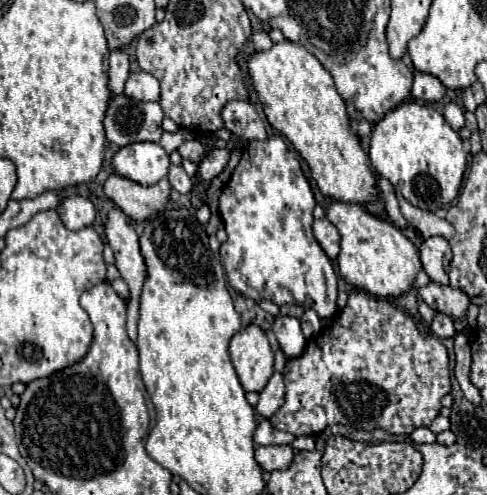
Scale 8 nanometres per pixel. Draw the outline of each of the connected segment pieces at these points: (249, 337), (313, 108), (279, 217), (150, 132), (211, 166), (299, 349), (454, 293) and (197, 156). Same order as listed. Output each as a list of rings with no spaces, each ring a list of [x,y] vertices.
[[[250,324],[230,340],[230,358],[246,392],[260,392],[274,374],[274,354],[264,332]]]
[[[284,40],[274,44],[270,50],[250,54],[248,76],[264,106],[268,124],[286,136],[298,150],[320,192],[332,200],[362,202],[374,214],[386,216],[380,190],[376,188],[376,178],[370,172],[368,154],[364,152],[358,136],[348,130],[346,104],[320,60],[302,44]]]
[[[270,136],[268,140],[250,140],[244,146],[242,160],[232,172],[222,196],[220,196],[220,216],[228,232],[228,240],[220,246],[220,260],[226,270],[230,286],[254,302],[268,300],[274,304],[300,304],[304,308],[314,308],[320,318],[330,318],[336,314],[336,290],[338,276],[324,254],[316,238],[312,236],[312,210],[314,194],[300,168],[300,160],[288,150],[284,138]]]
[[[120,94],[110,100],[106,110],[106,138],[120,148],[134,142],[158,142],[164,132],[162,118],[158,102],[138,102]]]
[[[214,148],[208,156],[204,156],[204,160],[198,164],[198,174],[202,180],[212,180],[214,176],[218,176],[230,158],[230,150],[228,148]]]
[[[276,316],[272,330],[276,334],[278,344],[282,346],[286,358],[296,358],[304,352],[306,338],[300,330],[300,320],[294,316]]]
[[[436,282],[420,286],[418,296],[432,310],[448,314],[450,318],[464,318],[470,304],[470,298],[468,294],[464,294],[464,290],[456,290],[454,286],[440,286]]]
[[[190,140],[190,142],[184,142],[178,148],[178,152],[182,154],[182,158],[188,158],[188,160],[198,164],[202,160],[202,156],[204,156],[204,146],[198,140]]]

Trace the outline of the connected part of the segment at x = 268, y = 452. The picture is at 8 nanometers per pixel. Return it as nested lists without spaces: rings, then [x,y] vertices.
[[[256,446],[256,462],[262,470],[286,470],[292,464],[294,452],[290,446]]]

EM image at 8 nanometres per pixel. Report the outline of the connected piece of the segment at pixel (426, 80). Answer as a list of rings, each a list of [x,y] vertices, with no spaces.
[[[414,74],[414,84],[412,84],[412,98],[432,104],[432,102],[440,102],[446,94],[446,88],[442,86],[442,82],[430,74]]]

